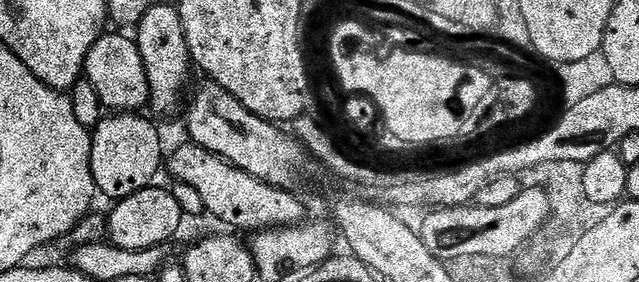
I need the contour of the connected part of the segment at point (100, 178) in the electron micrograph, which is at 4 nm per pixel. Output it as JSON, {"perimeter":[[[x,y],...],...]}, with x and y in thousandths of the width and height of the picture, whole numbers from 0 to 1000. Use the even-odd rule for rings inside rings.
{"perimeter":[[[169,404],[155,440],[142,457],[144,475],[144,628],[150,649],[152,684],[158,699],[171,695],[175,716],[196,706],[224,667],[236,656],[249,617],[260,567],[257,511],[250,500],[250,468],[225,415],[225,404]]]}

